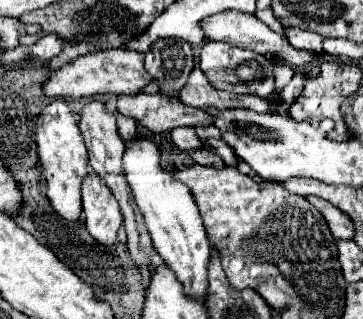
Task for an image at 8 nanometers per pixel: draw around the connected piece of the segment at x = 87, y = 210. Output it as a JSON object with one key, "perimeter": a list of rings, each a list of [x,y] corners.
{"perimeter":[[[93,174],[85,176],[81,184],[81,194],[87,230],[99,244],[113,246],[117,242],[117,230],[123,224],[121,208],[115,196],[109,192],[103,178]]]}

